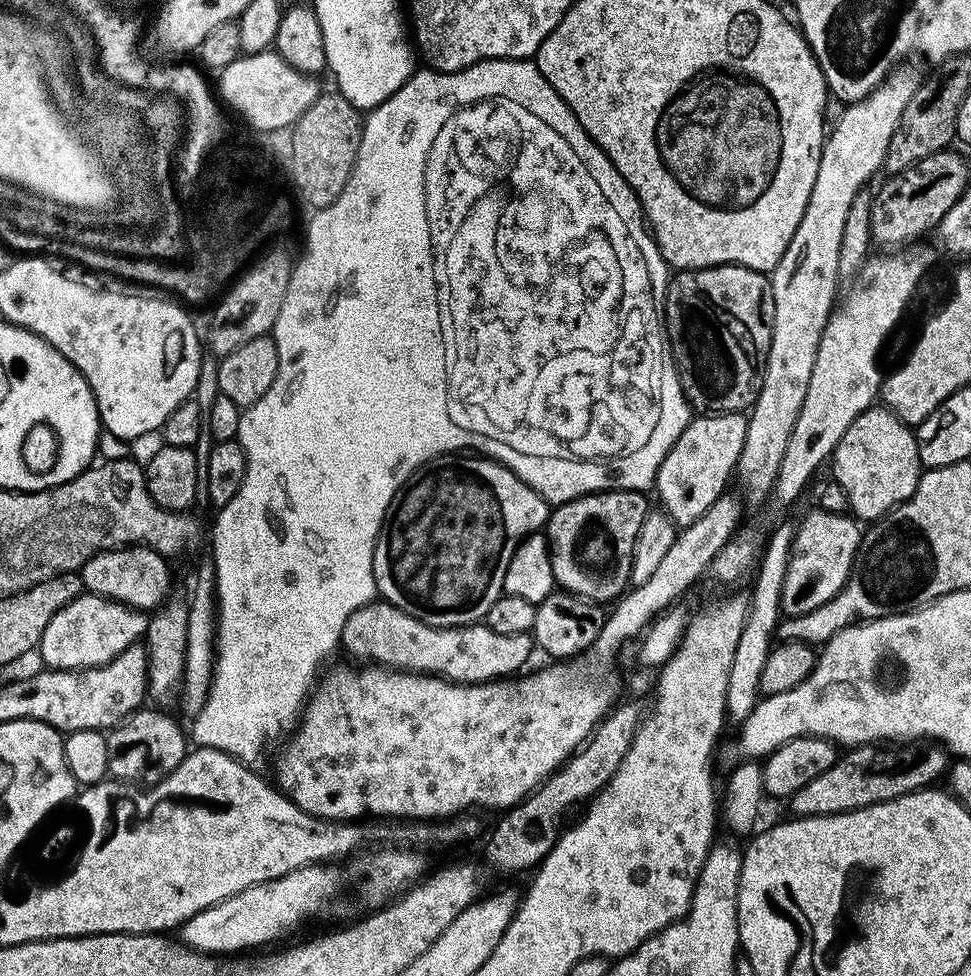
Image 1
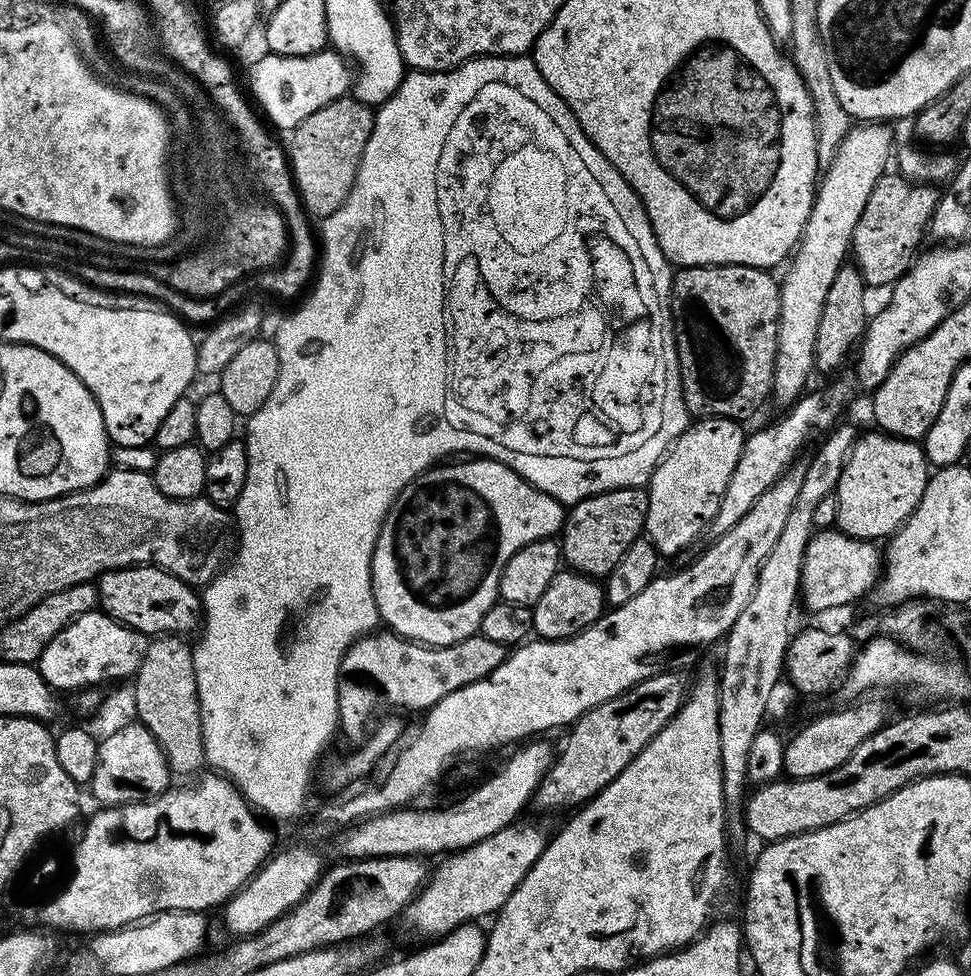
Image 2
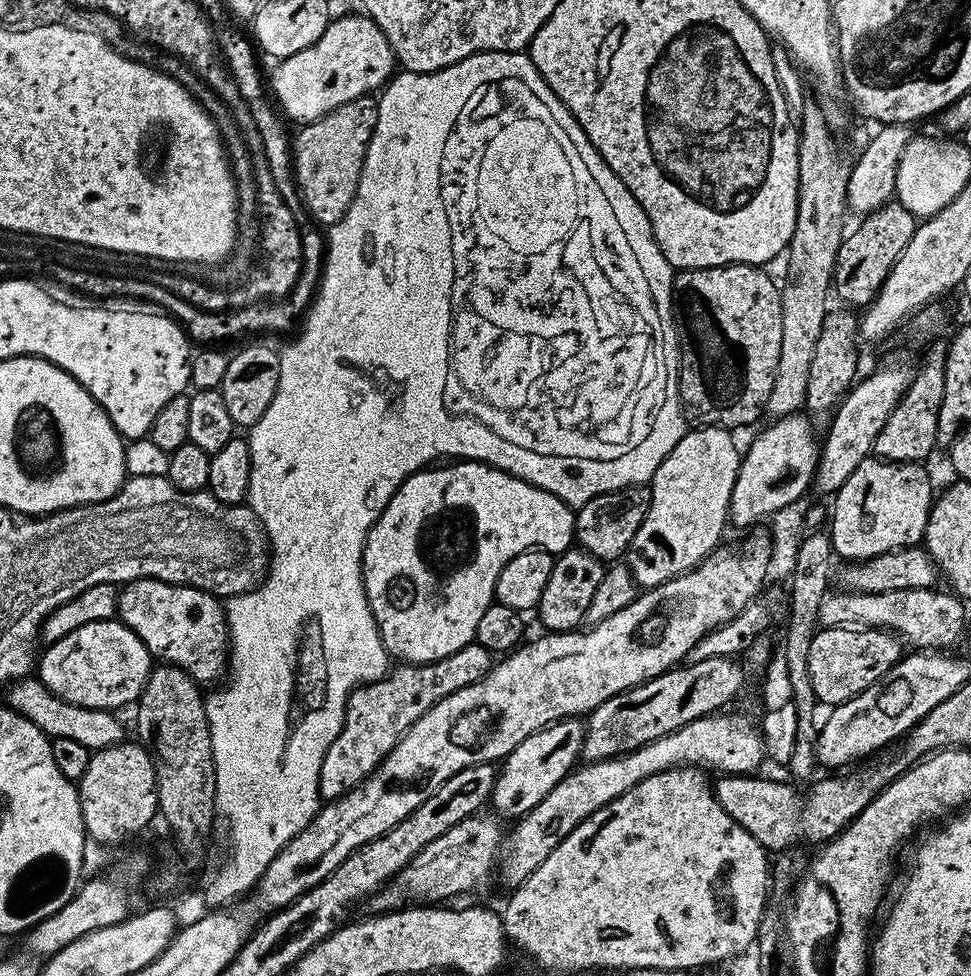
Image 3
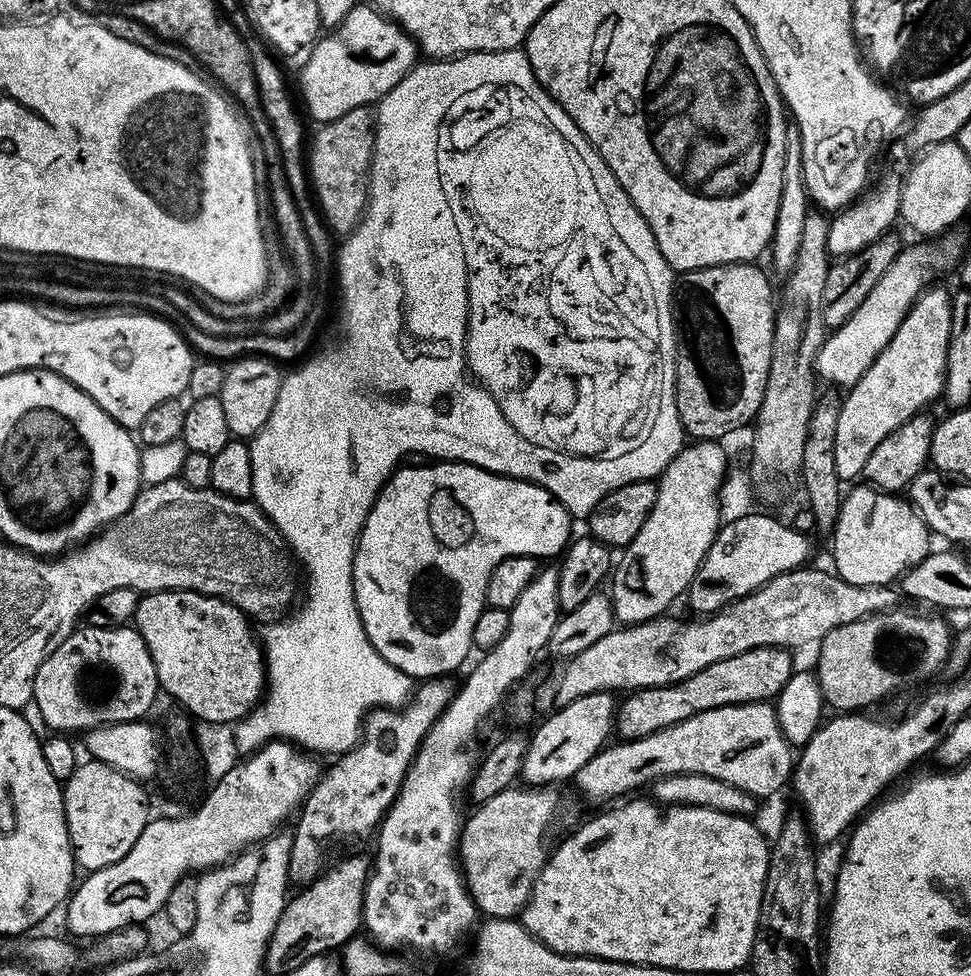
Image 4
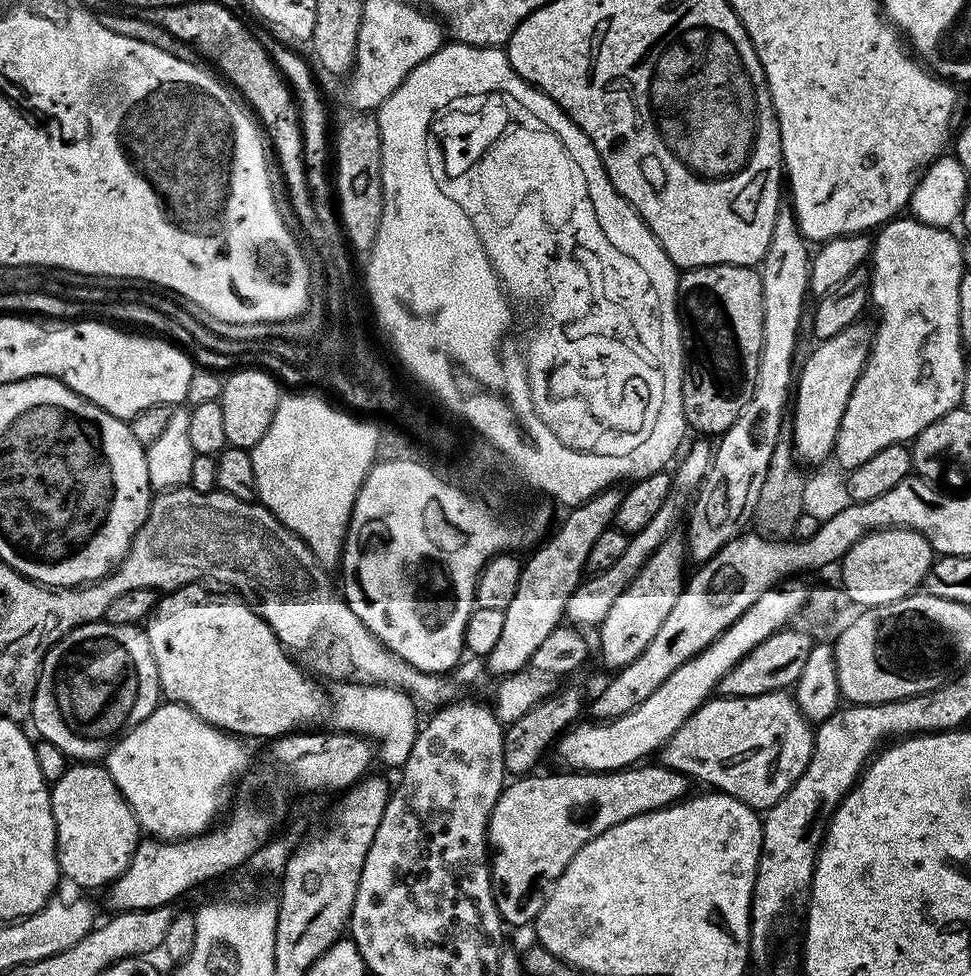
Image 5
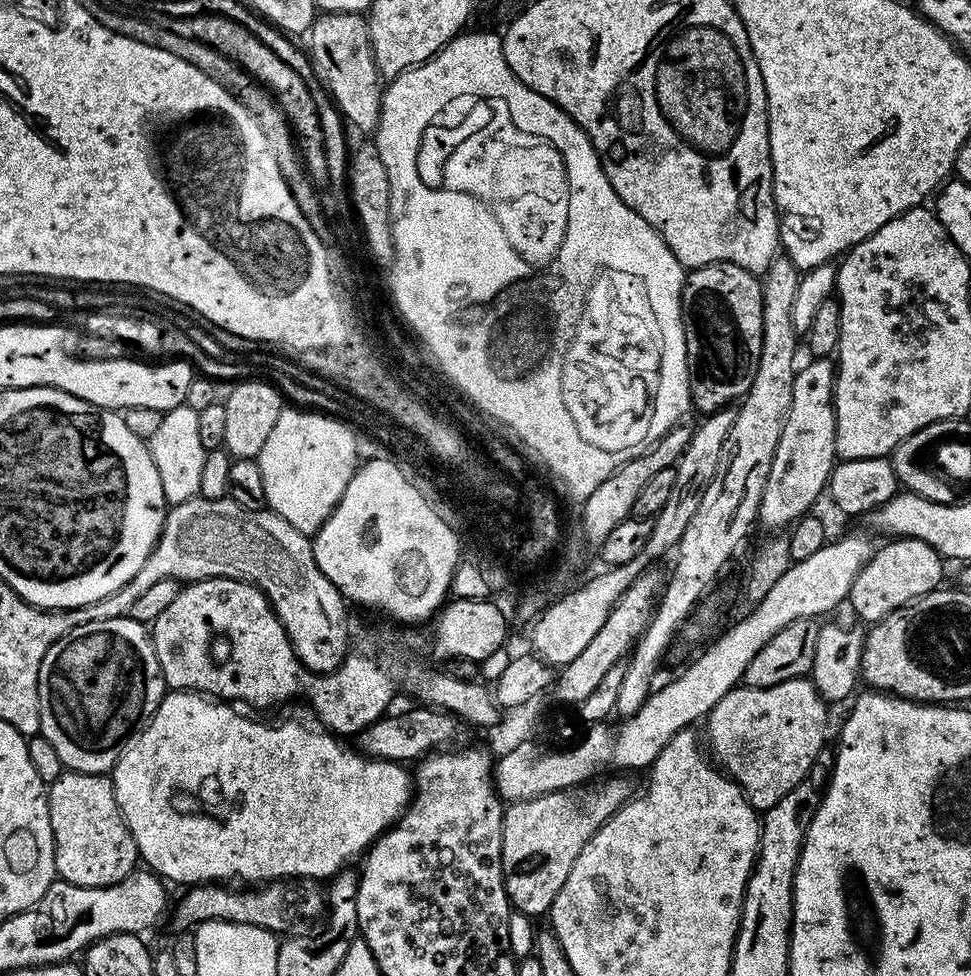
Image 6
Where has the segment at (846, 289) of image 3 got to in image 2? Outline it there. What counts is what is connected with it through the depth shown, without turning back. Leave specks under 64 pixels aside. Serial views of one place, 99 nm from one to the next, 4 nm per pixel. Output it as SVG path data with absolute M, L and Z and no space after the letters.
M901 174L880 177L874 190L870 190L870 198L866 198L866 210L862 210L858 226L854 226L850 245L851 259L869 289L887 289L907 272L924 240L924 232L926 236L929 231L939 200L940 192L931 183L913 183Z

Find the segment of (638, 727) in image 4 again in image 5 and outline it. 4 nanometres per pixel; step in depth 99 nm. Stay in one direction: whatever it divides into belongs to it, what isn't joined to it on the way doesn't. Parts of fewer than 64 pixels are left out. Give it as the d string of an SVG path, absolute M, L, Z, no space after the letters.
M796 627L782 628L779 632L770 634L766 642L754 646L754 650L746 654L746 658L739 660L724 675L718 689L719 695L746 698L791 689L798 682L806 661L810 659L810 650L814 643L814 637L810 633Z

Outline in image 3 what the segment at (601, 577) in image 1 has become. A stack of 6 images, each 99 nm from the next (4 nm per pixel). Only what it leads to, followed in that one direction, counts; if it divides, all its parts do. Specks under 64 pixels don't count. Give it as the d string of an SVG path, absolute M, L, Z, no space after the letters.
M633 486L590 498L576 512L575 543L602 561L619 561L627 553L634 534L638 534L638 526L642 526L651 497L651 487Z

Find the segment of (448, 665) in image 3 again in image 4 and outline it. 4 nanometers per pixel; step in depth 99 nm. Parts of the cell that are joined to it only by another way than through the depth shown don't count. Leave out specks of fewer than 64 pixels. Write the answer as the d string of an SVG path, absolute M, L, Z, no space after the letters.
M433 678L423 681L413 691L407 704L401 708L373 708L364 717L360 741L349 752L337 755L332 765L323 769L320 779L313 786L311 792L304 799L304 803L298 812L295 821L296 832L291 833L292 849L290 850L290 862L288 863L288 879L293 885L305 886L312 883L325 871L324 859L328 856L328 843L331 840L344 840L347 836L364 836L368 831L379 825L388 812L388 807L396 801L396 795L400 793L400 787L404 785L404 779L420 751L420 744L424 741L424 735L432 728L432 724L446 710L454 695L451 679Z

